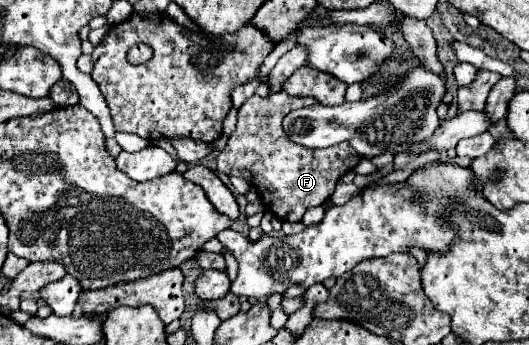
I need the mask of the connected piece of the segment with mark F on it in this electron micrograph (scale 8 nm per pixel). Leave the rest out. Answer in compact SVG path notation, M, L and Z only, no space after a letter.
M278 91L268 97L252 95L238 109L238 125L228 137L226 147L218 153L218 173L228 177L242 177L256 187L262 203L282 221L300 221L308 207L322 205L334 193L336 181L360 161L356 151L348 143L340 143L328 149L308 149L292 143L282 129L282 119L298 109L314 105L312 97L290 97Z

